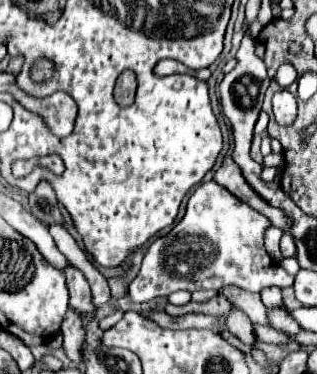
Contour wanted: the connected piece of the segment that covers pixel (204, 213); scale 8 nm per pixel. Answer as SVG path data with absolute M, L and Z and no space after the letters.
M216 181L202 183L196 187L196 191L190 195L188 205L186 205L186 215L184 219L168 233L158 237L156 241L150 243L140 273L128 287L128 295L134 303L148 303L156 297L168 297L174 291L198 291L198 289L222 289L226 285L236 285L244 291L260 293L266 287L292 287L294 277L286 273L280 265L272 261L272 257L264 249L264 233L270 227L270 219L246 205L244 201L238 201L228 189L222 189Z

